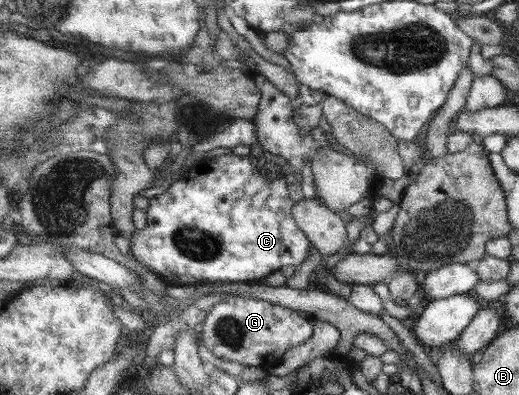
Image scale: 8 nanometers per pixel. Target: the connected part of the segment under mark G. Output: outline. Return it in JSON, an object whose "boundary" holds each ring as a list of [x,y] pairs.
{"boundary":[[[226,295],[222,302],[214,305],[213,309],[208,312],[205,321],[200,325],[200,332],[201,344],[217,358],[232,360],[247,366],[269,368],[277,366],[277,362],[283,358],[283,354],[289,348],[301,346],[313,336],[313,322],[310,317],[303,316],[299,311],[268,302],[267,300]]]}

